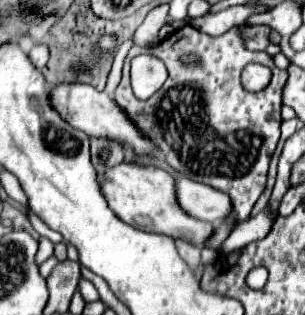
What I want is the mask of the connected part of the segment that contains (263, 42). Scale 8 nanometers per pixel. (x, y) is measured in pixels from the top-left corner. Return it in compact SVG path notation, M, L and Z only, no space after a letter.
M254 25L254 27L240 27L240 35L244 39L244 45L250 51L264 51L268 55L276 55L280 53L280 47L270 43L268 35L270 35L270 27L268 25Z

